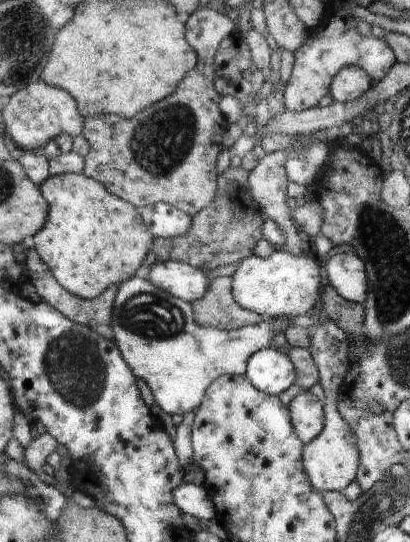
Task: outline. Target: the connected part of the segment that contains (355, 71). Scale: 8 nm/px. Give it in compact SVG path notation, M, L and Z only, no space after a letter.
M349 65L344 66L332 78L329 93L333 100L347 104L352 103L352 100L359 99L361 95L369 91L369 86L371 86L371 80L364 69Z

